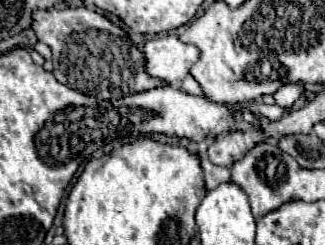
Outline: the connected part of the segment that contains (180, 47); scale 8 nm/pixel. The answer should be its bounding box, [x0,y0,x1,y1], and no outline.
[144,34,198,86]

